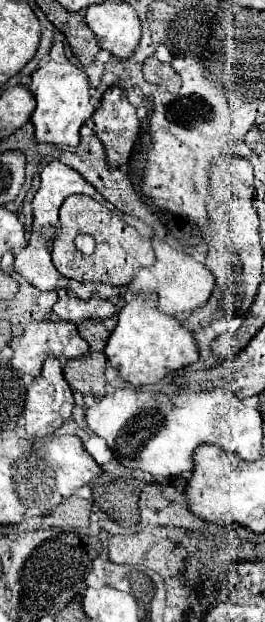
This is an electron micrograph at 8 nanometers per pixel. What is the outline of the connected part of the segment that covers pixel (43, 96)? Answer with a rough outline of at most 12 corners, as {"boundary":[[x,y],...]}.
{"boundary":[[55,43],[33,75],[35,141],[79,145],[95,113],[85,71]]}

